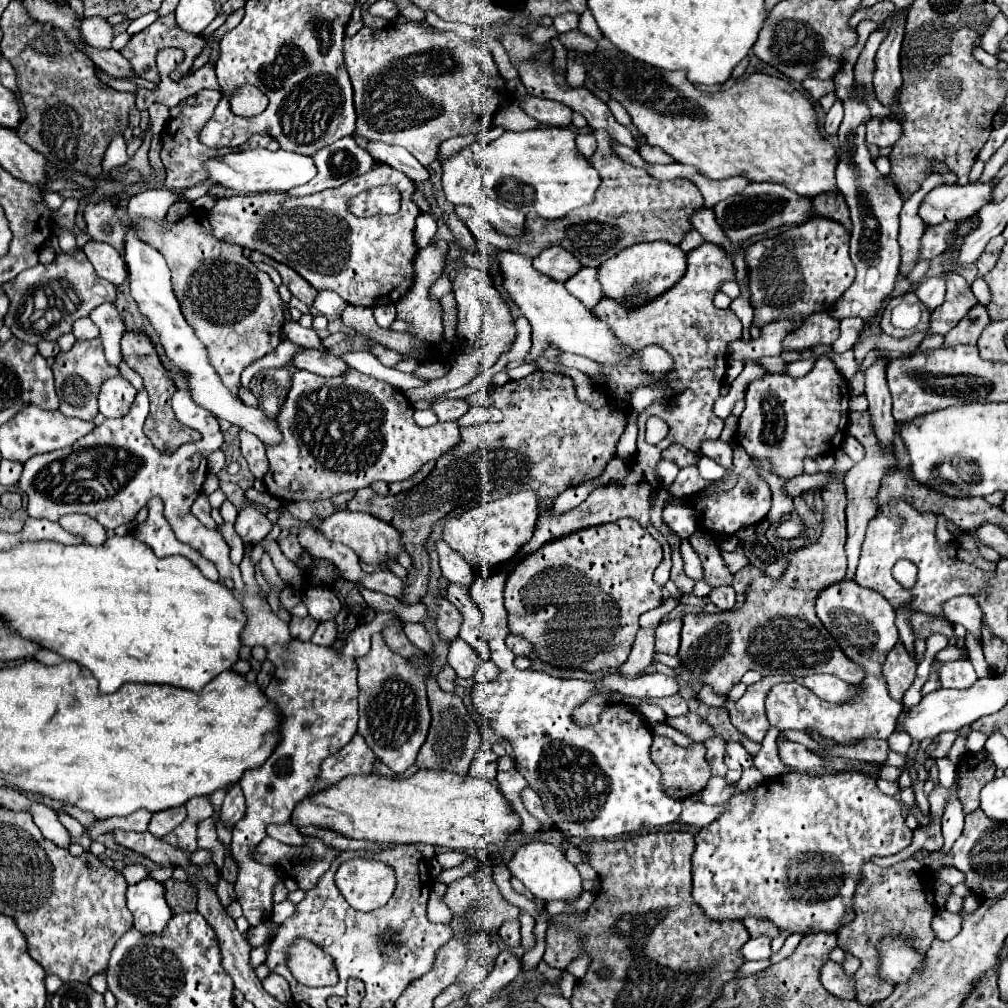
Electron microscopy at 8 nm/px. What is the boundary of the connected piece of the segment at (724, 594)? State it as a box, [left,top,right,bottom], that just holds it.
[709,585,735,611]

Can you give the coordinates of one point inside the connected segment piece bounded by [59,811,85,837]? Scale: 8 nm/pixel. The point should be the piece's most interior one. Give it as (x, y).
(72, 825)

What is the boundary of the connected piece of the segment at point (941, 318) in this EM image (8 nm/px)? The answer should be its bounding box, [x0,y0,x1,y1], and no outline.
[929,247,977,333]

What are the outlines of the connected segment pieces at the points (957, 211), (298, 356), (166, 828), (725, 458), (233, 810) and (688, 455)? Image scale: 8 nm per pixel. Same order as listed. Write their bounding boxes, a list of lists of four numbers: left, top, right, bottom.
[[919,183,991,225],[291,349,347,377],[149,805,187,837],[701,439,733,469],[221,787,245,827],[663,443,697,467]]

